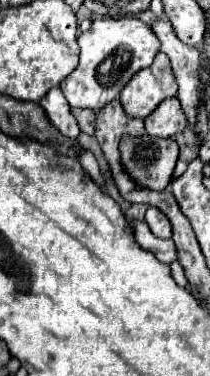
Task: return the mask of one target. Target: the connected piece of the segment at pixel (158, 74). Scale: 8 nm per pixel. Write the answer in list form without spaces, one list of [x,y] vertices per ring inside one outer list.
[[[163,52],[149,68],[139,70],[121,92],[121,106],[131,118],[147,118],[165,98],[177,96],[177,80]]]

